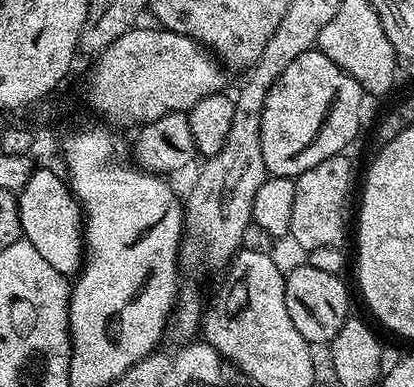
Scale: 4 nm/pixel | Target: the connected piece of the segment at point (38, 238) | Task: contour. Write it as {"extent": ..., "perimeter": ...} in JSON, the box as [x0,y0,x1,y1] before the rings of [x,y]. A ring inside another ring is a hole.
{"extent":[17,166,84,277],"perimeter":[[[39,166],[37,169],[30,173],[30,178],[22,184],[20,194],[17,196],[18,200],[18,212],[20,213],[20,225],[22,226],[22,234],[25,242],[32,245],[32,249],[36,249],[36,253],[40,253],[40,257],[44,257],[44,261],[48,261],[48,265],[52,265],[52,269],[59,271],[61,275],[67,277],[77,276],[83,262],[84,262],[84,216],[82,213],[82,204],[74,198],[73,191],[70,190],[69,186],[64,182],[63,176],[58,175],[54,171],[49,171],[48,168]]]}

